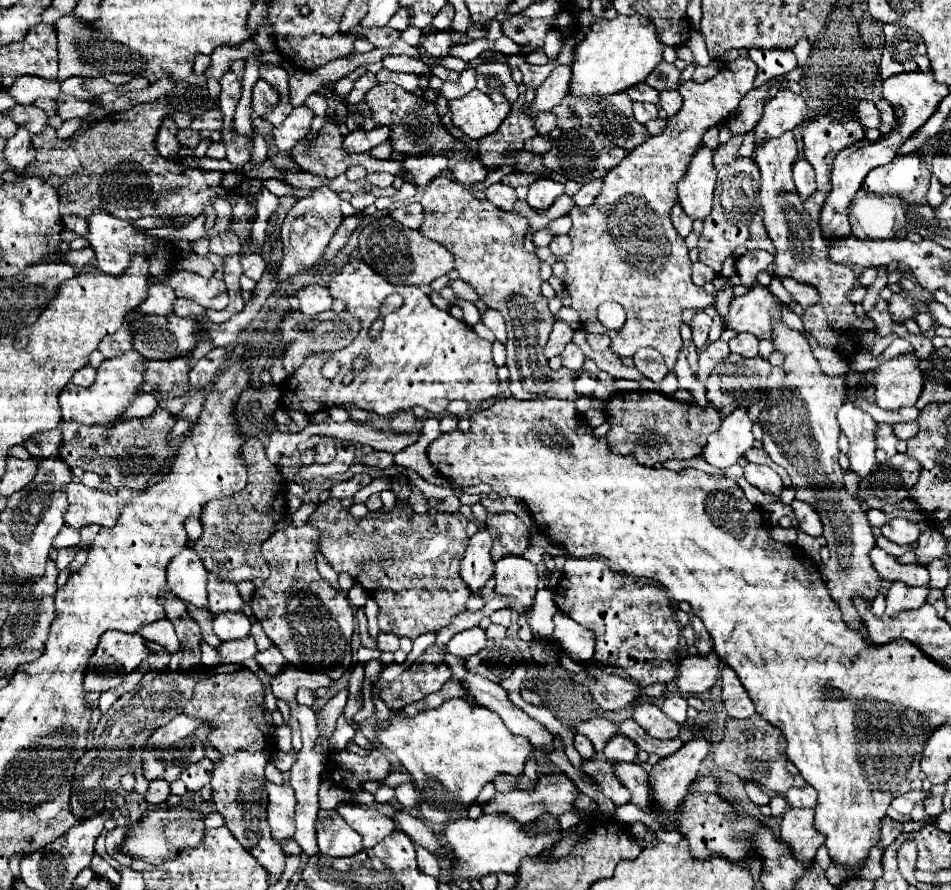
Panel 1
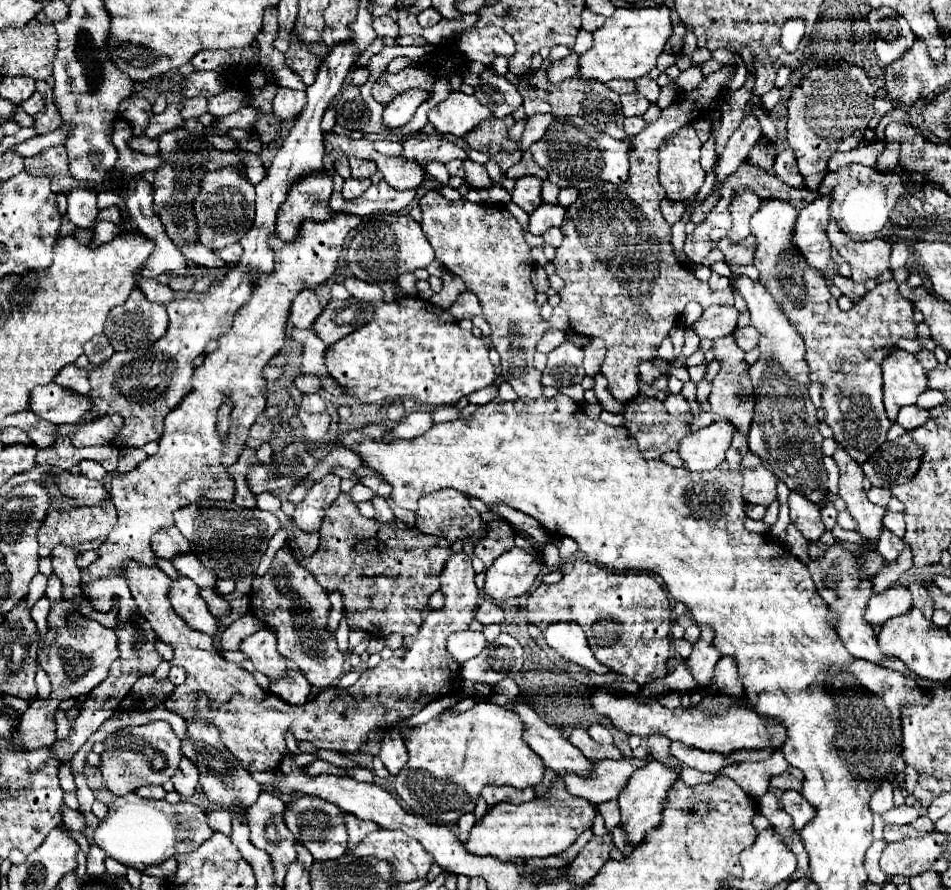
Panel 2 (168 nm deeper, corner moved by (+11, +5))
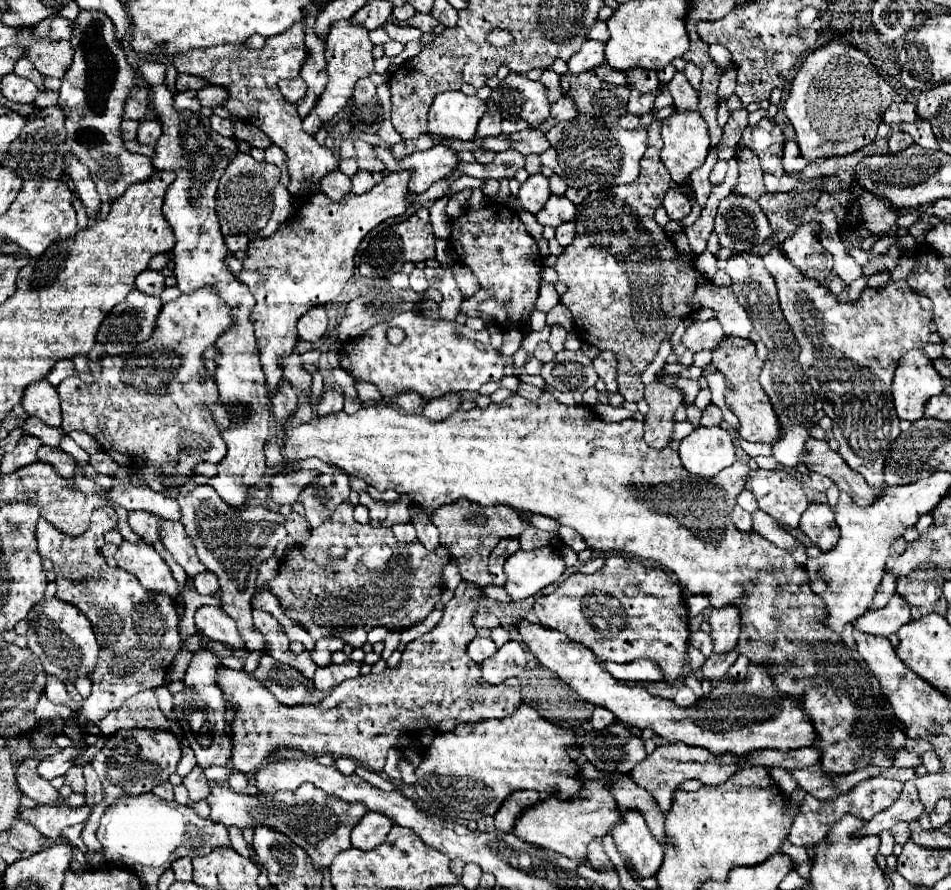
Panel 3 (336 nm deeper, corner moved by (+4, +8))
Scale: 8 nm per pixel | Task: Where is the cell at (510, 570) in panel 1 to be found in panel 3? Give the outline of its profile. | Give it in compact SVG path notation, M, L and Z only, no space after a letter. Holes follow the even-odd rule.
M556 547L516 551L504 563L508 583L504 585L512 601L524 601L544 587L558 583L566 571L564 559Z

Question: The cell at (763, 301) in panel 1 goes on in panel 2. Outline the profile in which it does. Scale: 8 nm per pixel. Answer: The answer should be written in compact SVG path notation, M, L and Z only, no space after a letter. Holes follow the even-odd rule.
M709 306L703 312L703 316L695 322L695 332L701 340L729 336L737 328L739 316L741 312L735 306Z

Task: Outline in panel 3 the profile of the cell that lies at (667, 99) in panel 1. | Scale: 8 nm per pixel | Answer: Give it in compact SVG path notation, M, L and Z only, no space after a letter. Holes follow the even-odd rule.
M626 71L626 79L630 79L630 87L636 89L636 91L642 91L642 93L656 93L658 91L658 77L654 71Z

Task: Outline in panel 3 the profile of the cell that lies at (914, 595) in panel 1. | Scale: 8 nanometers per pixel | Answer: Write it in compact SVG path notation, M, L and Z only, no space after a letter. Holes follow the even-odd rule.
M894 593L886 607L878 611L866 611L852 623L852 627L862 633L888 637L892 633L898 633L898 629L906 623L910 623L910 607L902 597L898 597L898 593Z

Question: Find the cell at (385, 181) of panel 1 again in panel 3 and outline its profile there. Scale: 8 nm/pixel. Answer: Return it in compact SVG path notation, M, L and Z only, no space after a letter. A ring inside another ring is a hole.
M354 139L354 147L356 147L356 159L358 159L358 167L370 173L382 173L384 171L384 163L380 159L376 159L376 153L372 149L370 143L362 141L362 139Z

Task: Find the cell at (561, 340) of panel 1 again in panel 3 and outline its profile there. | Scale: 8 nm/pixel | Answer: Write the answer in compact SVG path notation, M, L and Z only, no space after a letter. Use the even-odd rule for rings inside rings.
M554 325L554 327L552 327L552 333L550 333L550 341L548 341L554 353L562 351L564 339L566 339L566 329L564 329L564 327L560 327L560 325Z

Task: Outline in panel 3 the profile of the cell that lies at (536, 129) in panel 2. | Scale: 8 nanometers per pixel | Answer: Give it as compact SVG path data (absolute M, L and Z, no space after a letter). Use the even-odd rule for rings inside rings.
M562 95L554 105L552 105L552 111L550 111L550 119L546 123L540 125L540 131L542 133L548 133L548 129L560 121L570 121L578 117L578 107L574 103L574 99L570 99L570 95Z

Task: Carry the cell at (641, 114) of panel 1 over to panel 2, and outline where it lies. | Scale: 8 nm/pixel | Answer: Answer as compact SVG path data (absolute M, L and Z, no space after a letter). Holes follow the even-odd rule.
M639 92L621 96L621 110L625 116L643 116L649 106L651 106L649 100L645 96L641 96Z

